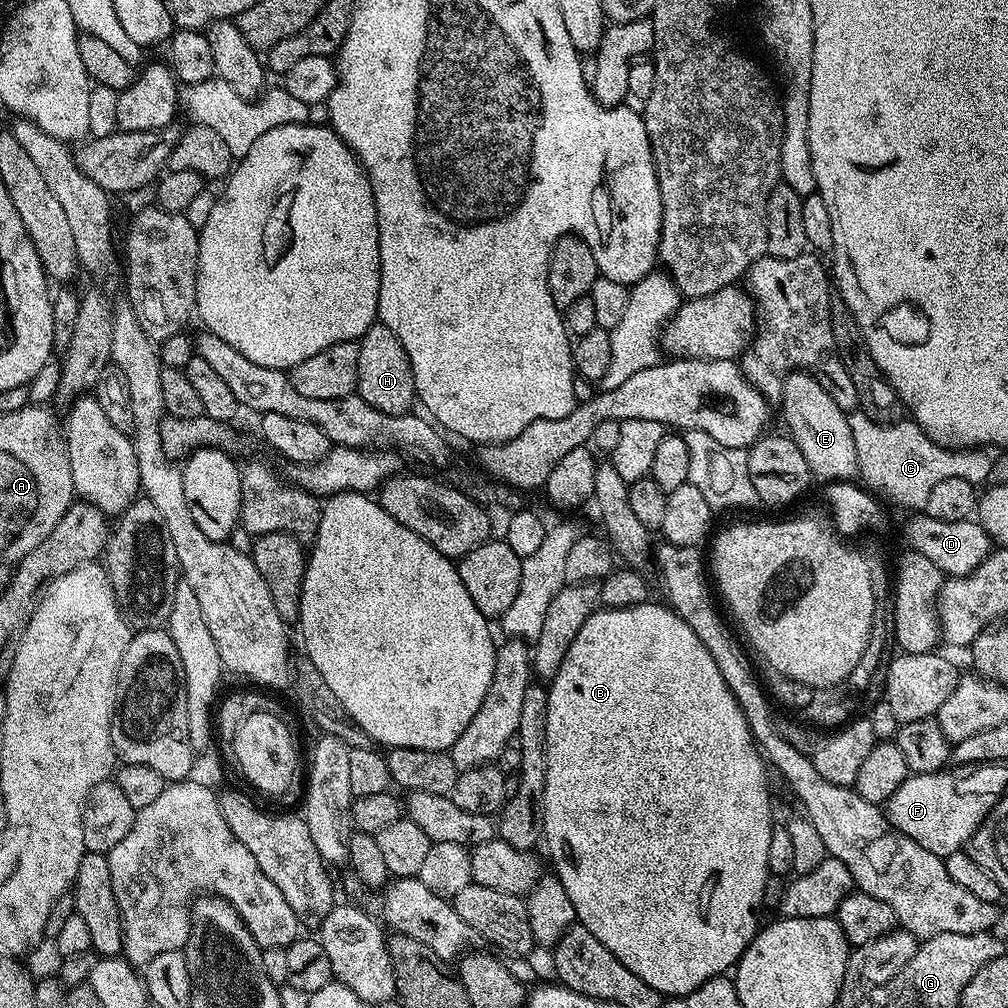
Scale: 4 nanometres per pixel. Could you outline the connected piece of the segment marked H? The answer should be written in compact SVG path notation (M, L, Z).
M379 322L371 324L366 334L360 337L358 350L358 382L356 392L374 410L382 410L382 414L402 416L413 411L412 404L417 403L414 374L410 366L410 358L398 342L394 330L390 330Z

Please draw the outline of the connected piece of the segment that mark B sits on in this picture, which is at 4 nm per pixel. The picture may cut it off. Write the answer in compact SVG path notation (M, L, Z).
M649 602L635 604L629 608L601 607L592 612L590 618L586 618L586 622L582 622L582 630L578 630L574 643L570 645L570 650L566 650L566 658L562 658L562 666L558 666L558 674L547 685L548 709L546 710L546 742L544 743L546 790L544 791L542 840L545 845L548 843L548 852L552 855L553 866L556 867L553 868L555 876L562 882L566 894L570 894L570 902L574 902L578 923L586 926L586 930L590 930L590 934L594 934L594 938L598 938L598 942L602 942L602 946L606 946L606 950L610 950L610 954L614 954L614 958L618 958L618 962L622 962L622 966L626 966L626 970L638 974L638 978L642 978L642 982L646 982L646 986L654 986L654 990L658 990L661 997L671 998L690 994L694 990L698 990L698 986L702 986L707 980L712 980L715 976L723 976L729 970L735 969L741 954L748 949L750 942L755 938L758 931L756 915L762 912L763 891L766 889L767 878L770 875L766 857L770 847L774 817L772 817L772 800L768 797L769 769L766 767L766 760L752 738L750 726L730 690L730 686L726 686L726 678L722 678L722 673L718 671L714 658L710 658L710 650L706 650L706 646L702 646L698 634L694 634L694 630L690 630L690 626L686 626L686 622L677 612L672 611L663 603L660 604Z

